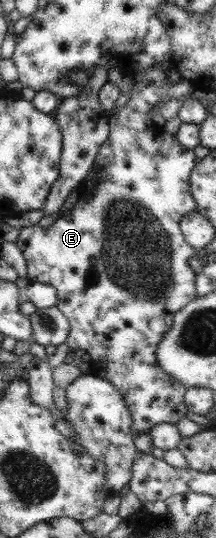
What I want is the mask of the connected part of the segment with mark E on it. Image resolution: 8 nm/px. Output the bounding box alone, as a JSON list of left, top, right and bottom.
[16,68,199,434]

